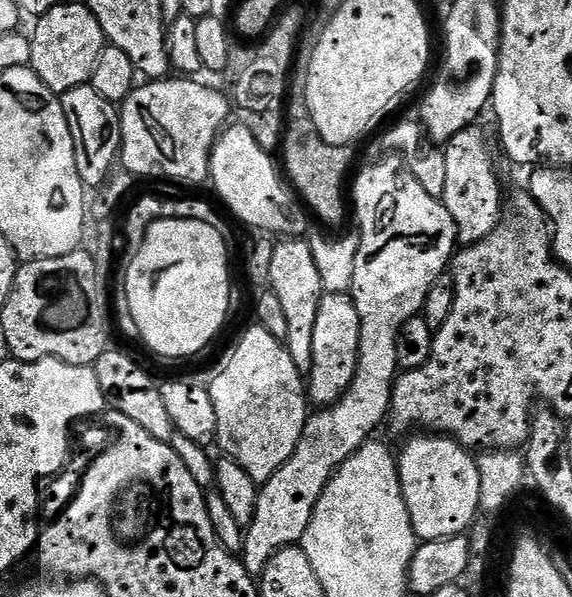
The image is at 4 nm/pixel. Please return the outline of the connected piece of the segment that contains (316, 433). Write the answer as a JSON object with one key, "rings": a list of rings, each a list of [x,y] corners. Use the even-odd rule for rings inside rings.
{"rings":[[[383,157],[387,158],[365,167],[359,175],[354,175],[353,218],[359,221],[359,251],[357,264],[353,264],[353,284],[349,293],[361,320],[357,372],[353,376],[353,384],[349,384],[340,402],[336,402],[334,406],[316,409],[308,417],[293,456],[289,456],[287,463],[268,482],[259,486],[257,512],[245,528],[241,555],[244,568],[254,576],[263,573],[265,564],[269,564],[269,560],[273,560],[279,550],[302,543],[305,528],[309,528],[309,520],[313,516],[313,508],[317,500],[321,500],[329,480],[339,471],[339,466],[345,464],[345,460],[349,460],[353,452],[357,452],[357,448],[369,441],[374,435],[371,433],[382,422],[384,425],[391,408],[395,379],[400,373],[397,364],[397,332],[401,332],[401,324],[405,324],[405,320],[416,317],[422,311],[425,296],[429,296],[429,288],[433,288],[435,281],[450,267],[457,250],[459,233],[453,224],[453,216],[449,216],[442,201],[429,196],[429,192],[425,192],[425,188],[417,184],[417,176],[409,172],[402,157]]]}

